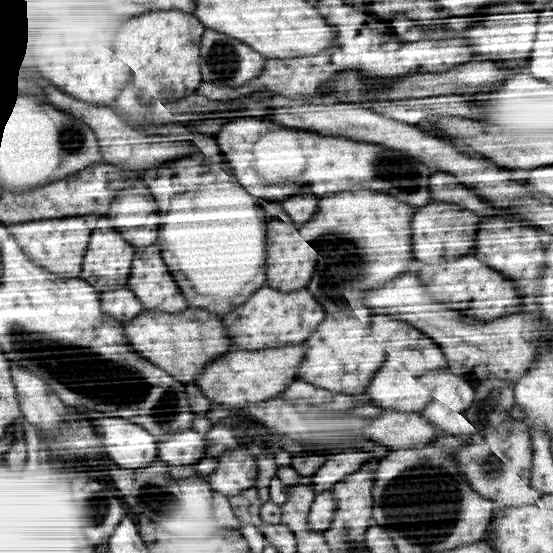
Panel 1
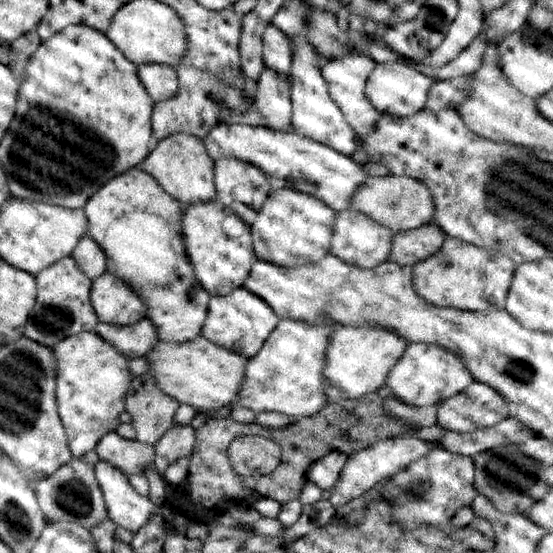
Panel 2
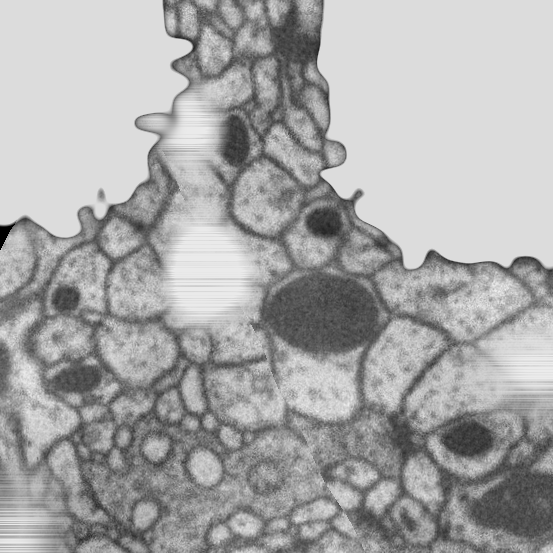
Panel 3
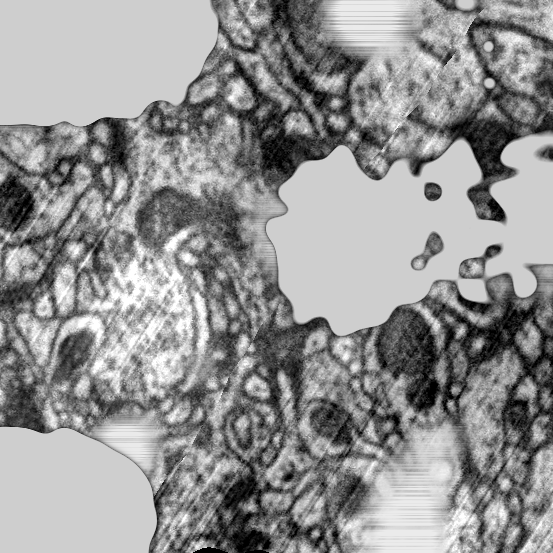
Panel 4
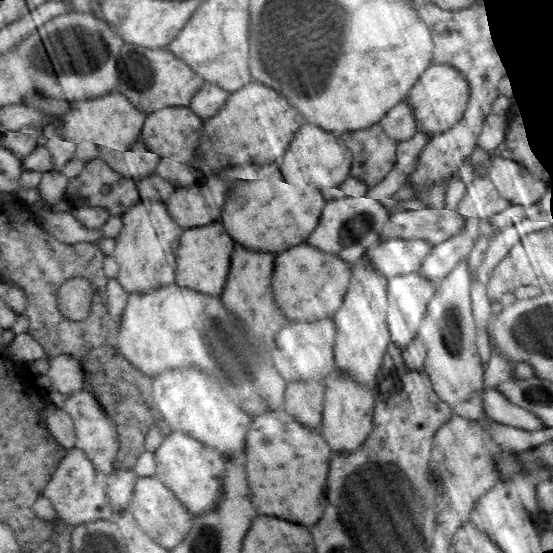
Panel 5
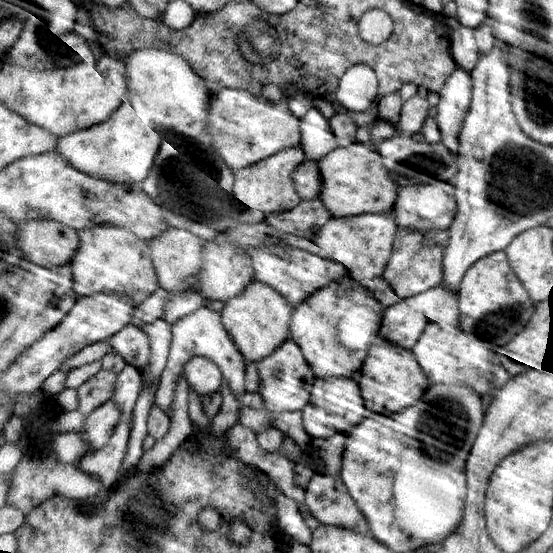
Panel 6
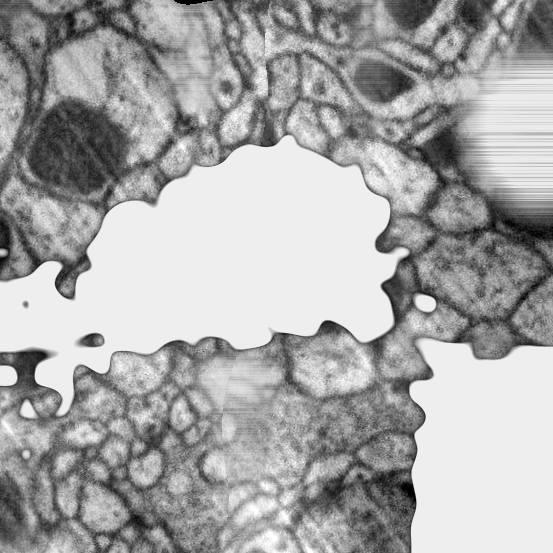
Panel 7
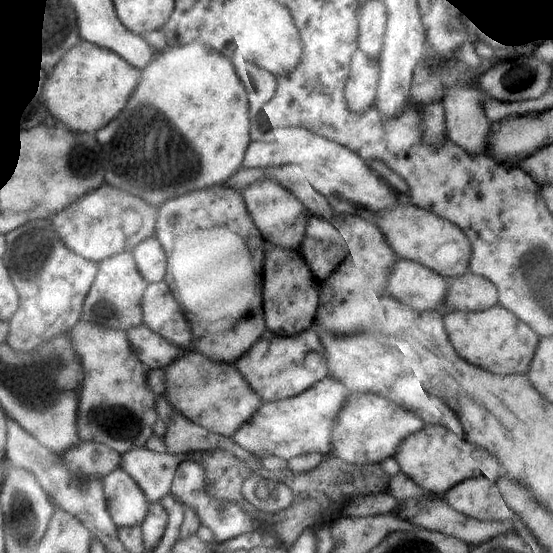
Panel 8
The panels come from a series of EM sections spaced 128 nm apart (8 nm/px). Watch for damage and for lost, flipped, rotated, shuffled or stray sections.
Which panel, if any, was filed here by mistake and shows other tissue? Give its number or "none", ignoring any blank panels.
4

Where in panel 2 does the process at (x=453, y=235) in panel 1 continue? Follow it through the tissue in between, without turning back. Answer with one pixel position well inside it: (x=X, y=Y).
(x=358, y=242)

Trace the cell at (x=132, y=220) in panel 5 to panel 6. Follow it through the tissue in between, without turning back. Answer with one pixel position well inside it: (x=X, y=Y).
(x=245, y=128)

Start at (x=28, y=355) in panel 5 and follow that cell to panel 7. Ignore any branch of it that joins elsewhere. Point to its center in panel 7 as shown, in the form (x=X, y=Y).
(x=330, y=466)

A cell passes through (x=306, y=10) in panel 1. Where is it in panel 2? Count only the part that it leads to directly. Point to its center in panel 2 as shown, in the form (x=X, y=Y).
(x=145, y=31)

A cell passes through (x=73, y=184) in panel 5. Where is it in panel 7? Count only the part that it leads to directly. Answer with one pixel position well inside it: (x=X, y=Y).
(x=150, y=415)

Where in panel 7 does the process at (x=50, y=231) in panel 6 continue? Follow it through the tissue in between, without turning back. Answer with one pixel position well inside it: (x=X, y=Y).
(x=458, y=209)

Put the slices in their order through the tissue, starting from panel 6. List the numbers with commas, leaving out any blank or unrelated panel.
6, 3, 7, 5, 2, 8, 1

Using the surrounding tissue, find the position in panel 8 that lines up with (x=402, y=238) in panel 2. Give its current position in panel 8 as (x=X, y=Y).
(x=447, y=285)

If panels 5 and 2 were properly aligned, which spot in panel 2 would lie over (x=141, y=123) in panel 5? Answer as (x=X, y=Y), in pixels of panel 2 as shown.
(x=106, y=324)

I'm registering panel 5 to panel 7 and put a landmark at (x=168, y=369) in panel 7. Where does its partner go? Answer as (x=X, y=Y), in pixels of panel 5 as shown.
(x=148, y=190)

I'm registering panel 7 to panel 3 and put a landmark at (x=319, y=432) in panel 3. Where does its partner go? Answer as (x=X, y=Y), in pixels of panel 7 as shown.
(x=356, y=414)

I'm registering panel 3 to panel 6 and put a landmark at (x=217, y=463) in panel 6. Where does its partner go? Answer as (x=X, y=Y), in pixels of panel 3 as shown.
(x=278, y=43)

